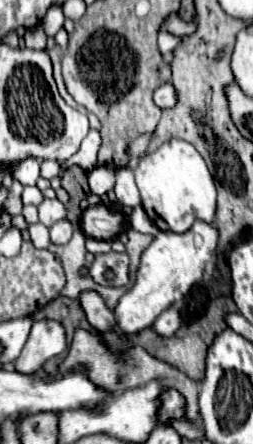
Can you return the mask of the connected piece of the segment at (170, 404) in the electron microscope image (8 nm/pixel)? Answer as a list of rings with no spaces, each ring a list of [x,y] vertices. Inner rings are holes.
[[[175,389],[161,391],[161,411],[159,411],[159,421],[161,421],[163,425],[167,425],[171,417],[183,419],[183,415],[185,415],[183,407],[185,407],[185,401],[183,401],[183,397],[181,397]]]

